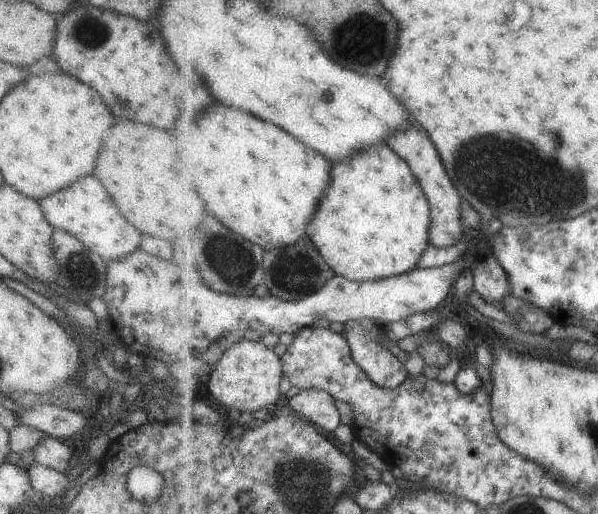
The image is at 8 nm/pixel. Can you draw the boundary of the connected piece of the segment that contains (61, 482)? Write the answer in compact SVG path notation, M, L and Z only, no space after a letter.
M37 461L31 462L28 469L25 469L29 475L32 487L35 492L41 491L45 498L55 498L55 496L62 496L67 490L76 484L81 486L87 478L76 478L71 481L65 473L55 470L51 467L43 466Z

